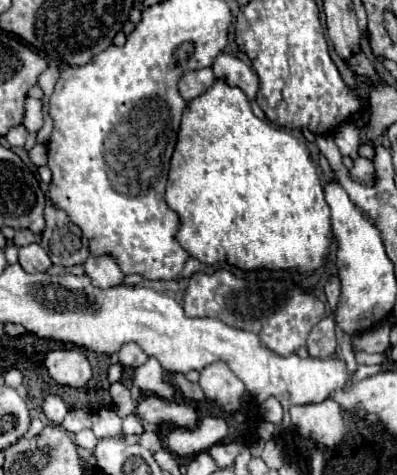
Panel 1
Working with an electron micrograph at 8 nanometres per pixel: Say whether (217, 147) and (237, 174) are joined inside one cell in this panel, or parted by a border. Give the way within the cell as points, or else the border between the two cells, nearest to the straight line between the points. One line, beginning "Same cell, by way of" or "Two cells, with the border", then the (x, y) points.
Same cell, by way of (240, 161)

